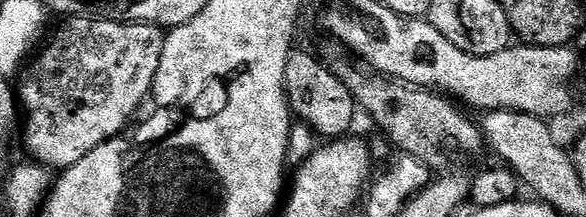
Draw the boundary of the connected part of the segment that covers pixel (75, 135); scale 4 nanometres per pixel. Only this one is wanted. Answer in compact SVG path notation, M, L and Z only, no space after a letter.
M77 17L65 22L68 23L53 36L52 43L48 47L45 45L31 59L27 67L28 75L26 70L24 83L18 86L22 138L24 134L27 157L56 172L63 172L69 166L78 164L82 156L94 152L94 148L129 129L136 109L151 95L158 64L162 60L165 36L161 27L139 22L102 22Z

